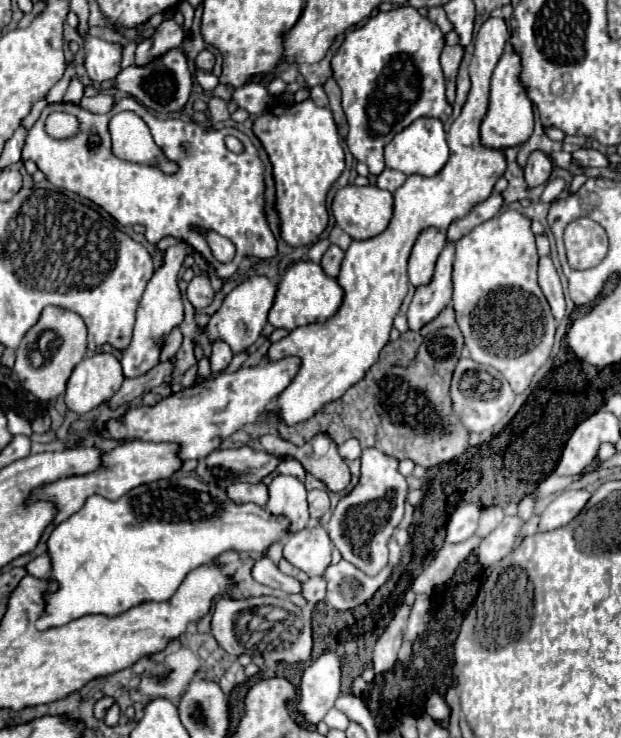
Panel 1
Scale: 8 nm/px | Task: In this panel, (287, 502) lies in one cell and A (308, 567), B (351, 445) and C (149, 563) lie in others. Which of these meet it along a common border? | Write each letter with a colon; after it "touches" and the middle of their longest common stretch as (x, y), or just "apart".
A: touches (300, 529)
B: apart
C: touches (280, 515)

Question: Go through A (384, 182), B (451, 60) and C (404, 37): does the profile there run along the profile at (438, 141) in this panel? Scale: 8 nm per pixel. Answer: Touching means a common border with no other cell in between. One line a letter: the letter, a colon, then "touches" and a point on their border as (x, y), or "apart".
A: touches (397, 170)
B: apart
C: touches (405, 128)

